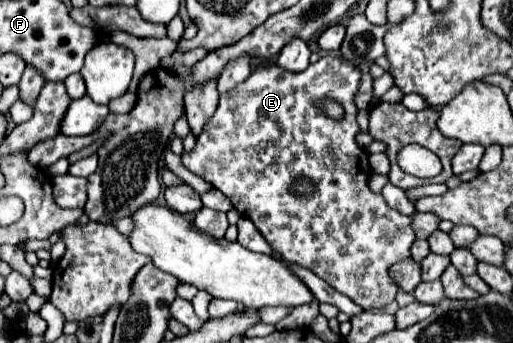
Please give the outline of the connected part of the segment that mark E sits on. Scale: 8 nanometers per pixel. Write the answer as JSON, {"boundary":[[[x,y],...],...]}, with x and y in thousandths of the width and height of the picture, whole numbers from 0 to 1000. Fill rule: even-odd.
{"boundary":[[[647,160],[628,166],[589,213],[565,213],[538,190],[507,190],[476,242],[456,254],[456,271],[444,265],[441,277],[429,277],[417,341],[382,405],[378,440],[355,452],[355,475],[433,557],[468,627],[491,638],[522,714],[554,761],[608,790],[717,907],[745,901],[768,878],[776,831],[760,813],[756,784],[799,749],[799,714],[811,685],[799,668],[799,633],[760,609],[745,569],[729,569],[717,551],[717,452],[690,411],[698,359],[686,283],[702,224],[706,213],[690,190]],[[624,289],[659,294],[671,312],[671,335],[663,347],[639,341],[620,312]],[[581,522],[608,528],[616,557],[608,569],[573,569],[565,545]]]}

